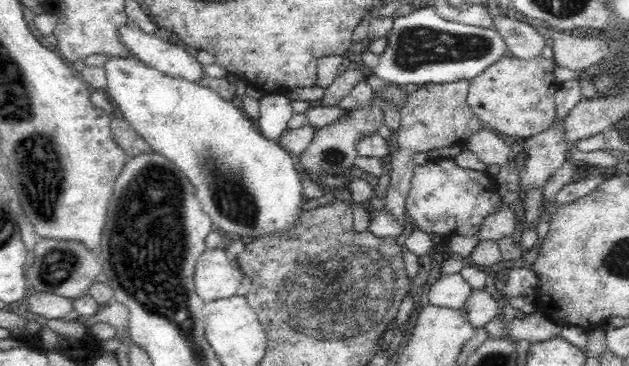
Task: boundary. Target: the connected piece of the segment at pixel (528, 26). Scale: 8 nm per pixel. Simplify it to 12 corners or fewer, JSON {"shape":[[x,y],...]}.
{"shape":[[519,16],[492,19],[510,56],[543,55],[546,40]]}

